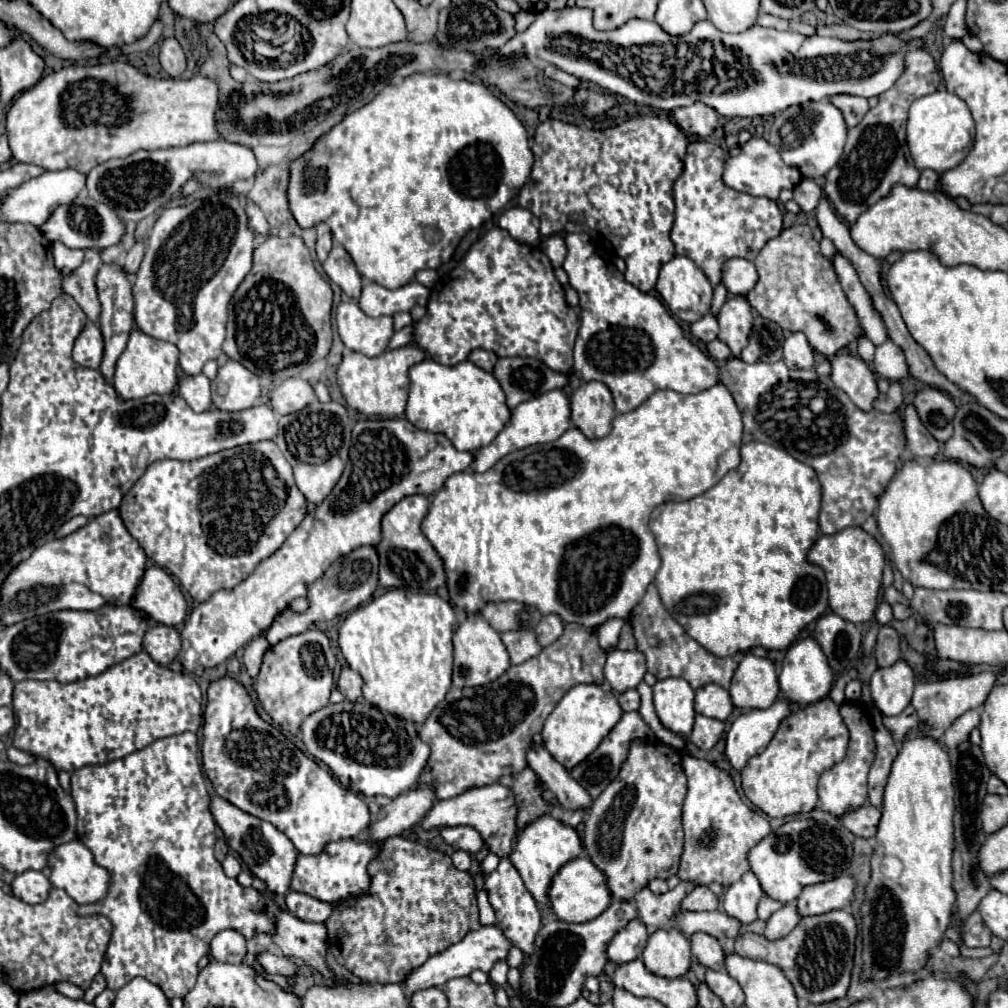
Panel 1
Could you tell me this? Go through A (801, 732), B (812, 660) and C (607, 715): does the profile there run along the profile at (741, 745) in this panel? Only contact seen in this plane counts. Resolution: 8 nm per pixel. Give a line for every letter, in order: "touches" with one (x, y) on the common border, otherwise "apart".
A: touches (767, 744)
B: touches (786, 700)
C: apart

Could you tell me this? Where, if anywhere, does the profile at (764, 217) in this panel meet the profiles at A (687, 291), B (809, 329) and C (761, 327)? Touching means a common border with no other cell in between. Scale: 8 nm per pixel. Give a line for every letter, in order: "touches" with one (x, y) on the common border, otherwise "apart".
A: touches (697, 267)
B: touches (766, 242)
C: apart

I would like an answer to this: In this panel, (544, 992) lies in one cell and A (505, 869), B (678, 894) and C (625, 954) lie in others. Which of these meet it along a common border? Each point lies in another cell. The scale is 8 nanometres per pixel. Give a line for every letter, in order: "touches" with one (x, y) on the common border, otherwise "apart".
A: touches (533, 942)
B: touches (636, 908)
C: touches (615, 934)

